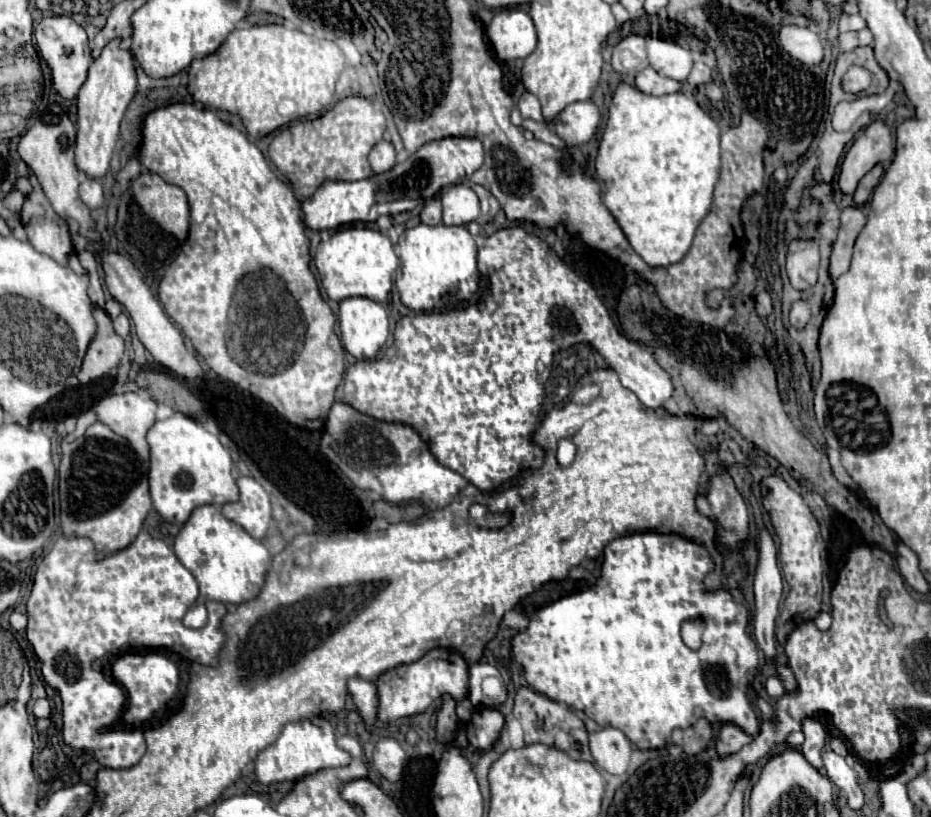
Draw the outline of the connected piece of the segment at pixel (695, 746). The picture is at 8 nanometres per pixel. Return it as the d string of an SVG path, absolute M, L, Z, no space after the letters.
M699 719L695 725L687 727L687 729L675 729L671 735L671 743L679 745L685 753L689 755L697 755L701 753L707 743L711 741L711 725L707 719Z

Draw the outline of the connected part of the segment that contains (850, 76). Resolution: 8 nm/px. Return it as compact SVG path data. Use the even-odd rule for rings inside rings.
M851 65L847 69L847 73L841 79L843 83L843 91L849 95L857 95L861 91L865 91L871 85L871 73L865 67L859 65Z

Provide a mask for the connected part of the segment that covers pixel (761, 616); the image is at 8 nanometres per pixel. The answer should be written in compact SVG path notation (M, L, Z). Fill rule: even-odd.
M767 527L759 533L759 561L755 569L755 619L753 631L767 659L775 657L775 617L781 599L783 575L777 567L777 549Z

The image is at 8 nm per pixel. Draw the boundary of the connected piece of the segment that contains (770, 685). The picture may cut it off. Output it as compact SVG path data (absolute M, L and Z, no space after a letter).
M769 677L767 679L767 683L765 683L765 691L771 695L771 697L779 697L779 695L783 695L783 683L781 683L781 679L779 677Z

